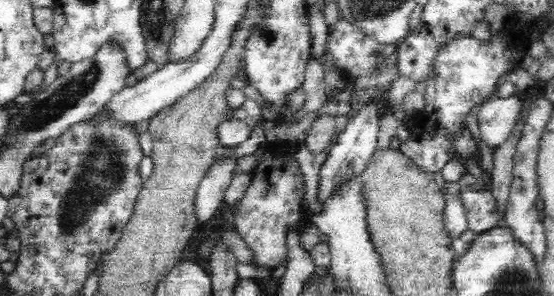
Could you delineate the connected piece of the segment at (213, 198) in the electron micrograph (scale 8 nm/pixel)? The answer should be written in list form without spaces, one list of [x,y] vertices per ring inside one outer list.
[[[226,159],[218,161],[199,182],[192,202],[196,228],[212,220],[214,212],[220,208],[220,202],[224,200],[224,192],[233,178],[231,173],[235,170],[234,164],[234,161],[226,161]]]

